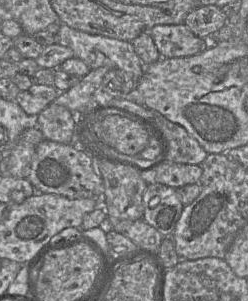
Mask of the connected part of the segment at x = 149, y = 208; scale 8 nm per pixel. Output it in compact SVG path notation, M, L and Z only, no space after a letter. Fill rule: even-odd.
M151 183L143 194L143 220L163 237L172 236L184 207L176 189L160 183Z

